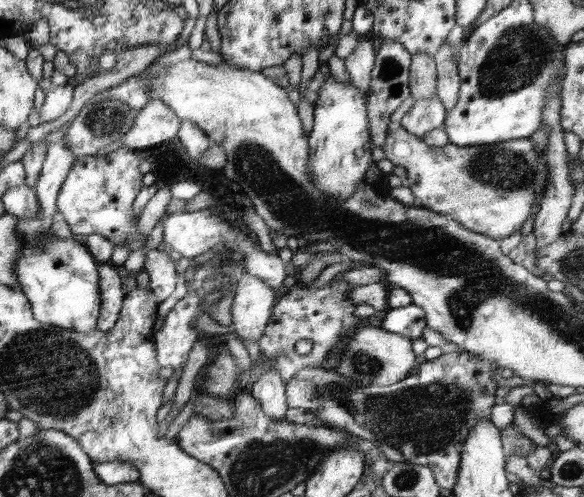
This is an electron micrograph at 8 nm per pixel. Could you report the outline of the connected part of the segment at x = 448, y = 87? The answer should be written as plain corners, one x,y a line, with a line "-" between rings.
444,42
441,49
433,55
437,65
437,92
436,96
446,107
446,114
458,103
460,78
457,66
454,63
452,46

